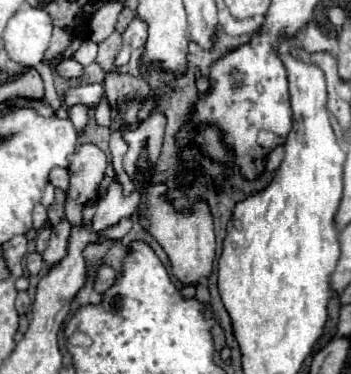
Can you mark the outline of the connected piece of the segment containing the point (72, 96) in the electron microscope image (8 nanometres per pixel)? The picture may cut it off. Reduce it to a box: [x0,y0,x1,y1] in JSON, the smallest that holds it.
[67,84,103,106]

